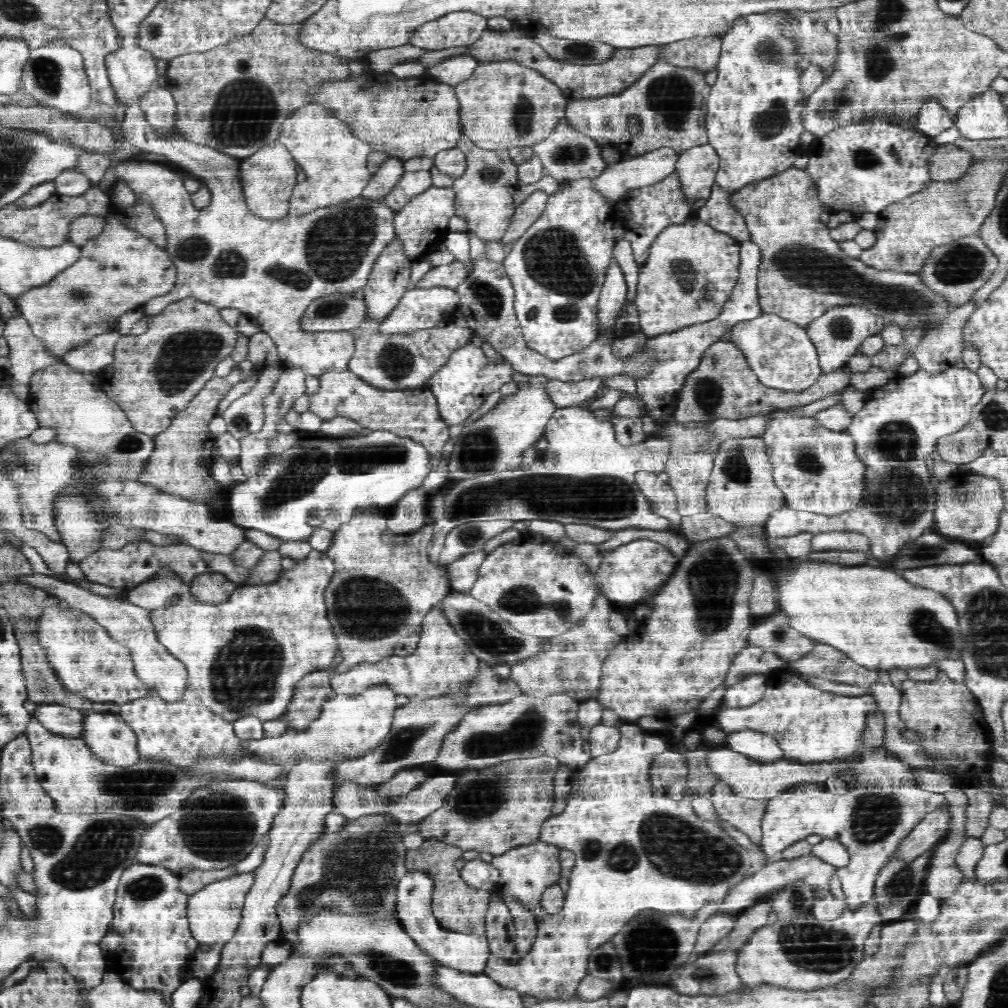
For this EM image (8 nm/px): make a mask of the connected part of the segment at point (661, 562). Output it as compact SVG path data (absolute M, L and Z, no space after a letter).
M638 538L602 558L598 584L614 606L630 609L638 602L647 602L646 598L650 598L652 592L673 573L677 562L678 558L668 547L648 538Z

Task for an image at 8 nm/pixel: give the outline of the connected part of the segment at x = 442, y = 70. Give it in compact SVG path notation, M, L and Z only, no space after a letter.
M474 55L452 56L436 64L434 68L428 68L427 77L450 86L465 79L478 62Z

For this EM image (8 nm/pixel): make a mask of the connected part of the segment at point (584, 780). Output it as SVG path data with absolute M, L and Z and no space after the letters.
M622 726L622 738L616 750L594 756L582 768L575 769L571 777L563 811L552 815L544 824L540 839L572 850L575 854L568 890L560 910L546 912L541 905L541 892L534 888L534 872L528 870L530 860L520 856L518 847L500 856L493 856L491 863L499 870L499 889L516 904L532 913L536 925L536 936L532 950L518 962L507 961L490 953L484 974L494 980L500 988L514 988L521 998L531 999L536 995L542 1000L554 997L575 996L575 988L587 974L591 954L609 940L637 912L680 912L691 915L708 900L718 900L748 874L749 851L720 831L712 823L704 823L694 814L691 801L685 797L660 798L652 792L648 782L648 769L656 756L668 749L661 734L644 734L638 726Z

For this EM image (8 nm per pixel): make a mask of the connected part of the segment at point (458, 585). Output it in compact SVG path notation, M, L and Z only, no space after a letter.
M479 550L458 558L445 566L449 586L454 591L470 593L478 578L480 565L486 560L489 550Z

